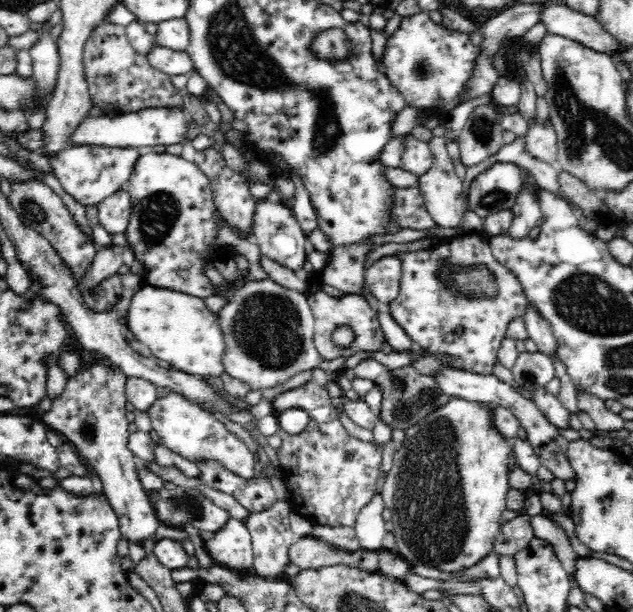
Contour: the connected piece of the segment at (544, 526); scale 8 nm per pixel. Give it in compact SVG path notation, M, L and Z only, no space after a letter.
M542 511L536 512L531 517L531 526L533 526L536 537L545 539L551 544L555 555L561 560L569 579L571 579L570 575L574 572L573 568L579 556L573 550L567 531Z

